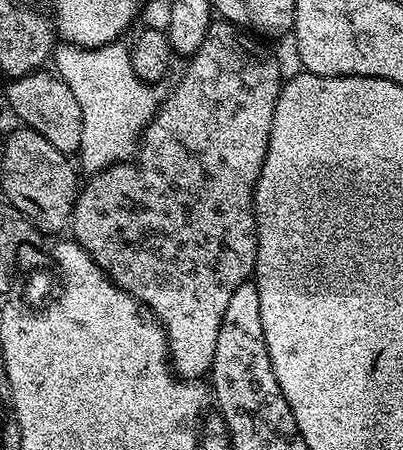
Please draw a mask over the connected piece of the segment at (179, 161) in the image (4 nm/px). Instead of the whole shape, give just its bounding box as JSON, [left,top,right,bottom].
[71,19,283,381]

